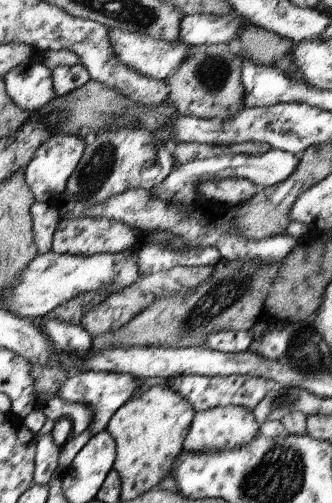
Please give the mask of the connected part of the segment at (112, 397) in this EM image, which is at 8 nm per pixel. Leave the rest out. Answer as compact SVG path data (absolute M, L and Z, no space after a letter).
M73 372L66 380L68 382L64 382L60 386L60 390L58 390L58 397L62 398L64 402L80 402L80 404L86 404L86 406L92 408L92 422L87 427L91 436L106 429L114 412L132 398L133 393L139 389L140 384L146 384L139 382L138 378L134 378L132 374L120 374L118 372Z

